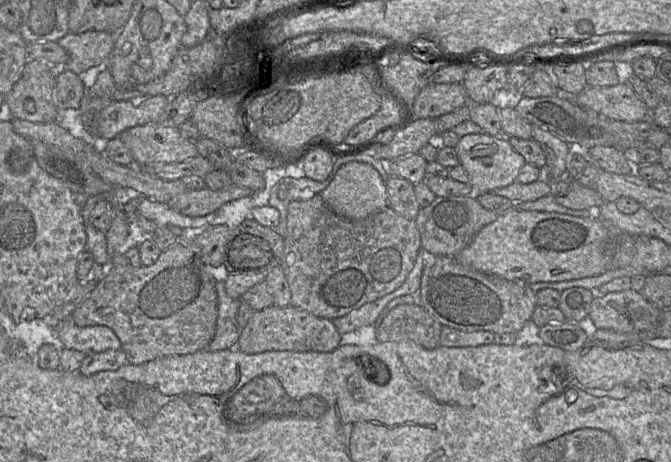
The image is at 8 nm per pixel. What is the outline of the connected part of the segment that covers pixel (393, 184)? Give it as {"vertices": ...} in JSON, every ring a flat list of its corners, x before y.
{"vertices":[[389,176,386,182,388,207,402,217,415,220,420,206,414,193,414,184,397,176]]}

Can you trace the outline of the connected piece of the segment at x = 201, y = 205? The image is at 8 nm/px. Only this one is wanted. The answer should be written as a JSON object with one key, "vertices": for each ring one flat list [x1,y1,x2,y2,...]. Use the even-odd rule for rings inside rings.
{"vertices":[[235,184,223,190,187,190,173,197,168,205,187,216,205,216,216,212,222,205,232,200,251,195,253,192]]}

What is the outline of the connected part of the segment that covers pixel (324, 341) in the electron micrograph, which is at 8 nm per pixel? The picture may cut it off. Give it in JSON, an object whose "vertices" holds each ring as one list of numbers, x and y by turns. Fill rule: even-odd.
{"vertices":[[270,306,255,311,241,330,236,348,245,354,266,351,317,351,331,352,343,342,332,320,321,318,293,306]]}

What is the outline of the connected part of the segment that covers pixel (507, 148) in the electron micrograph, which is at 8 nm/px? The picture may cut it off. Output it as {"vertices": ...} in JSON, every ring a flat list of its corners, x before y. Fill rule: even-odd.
{"vertices":[[467,134,460,138,454,148,460,164,468,172,474,194,489,193,512,184,516,181,520,169,526,164,523,156,513,149,504,135]]}

